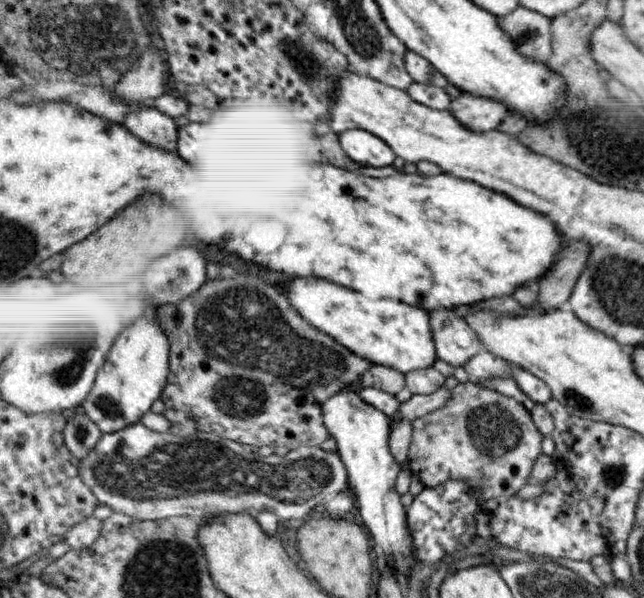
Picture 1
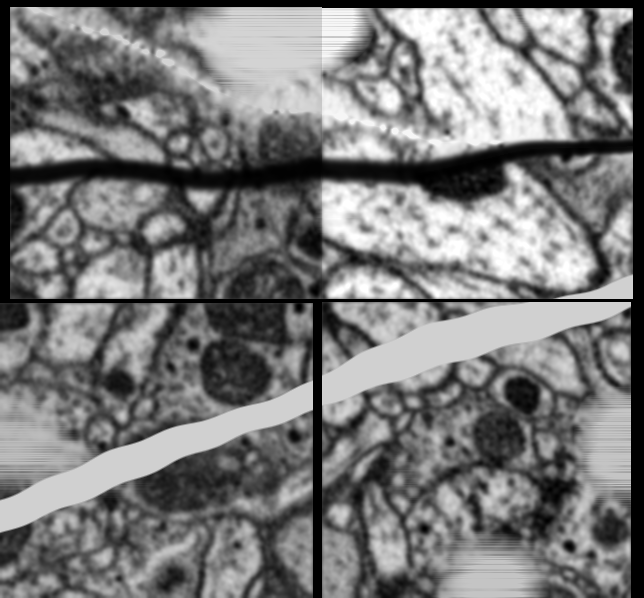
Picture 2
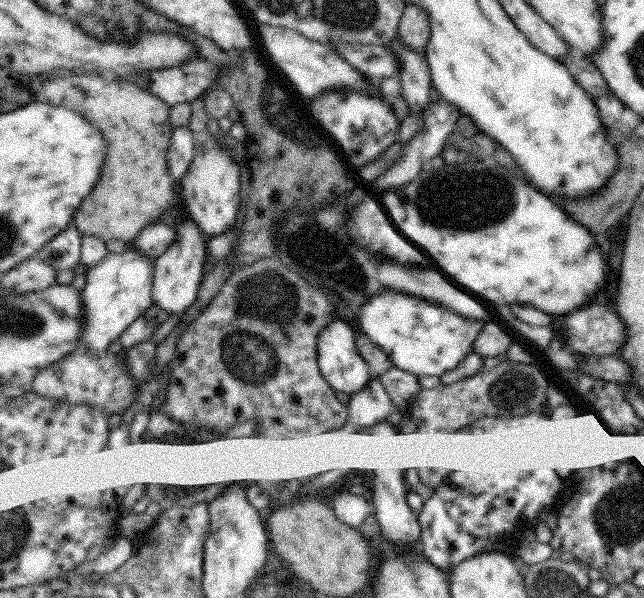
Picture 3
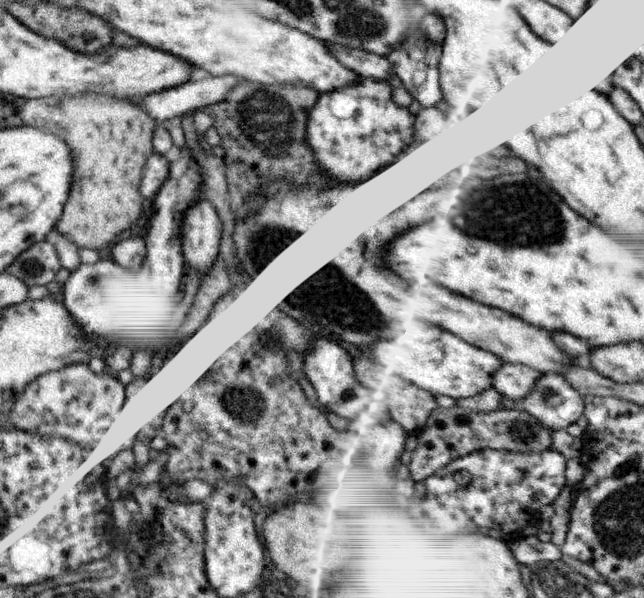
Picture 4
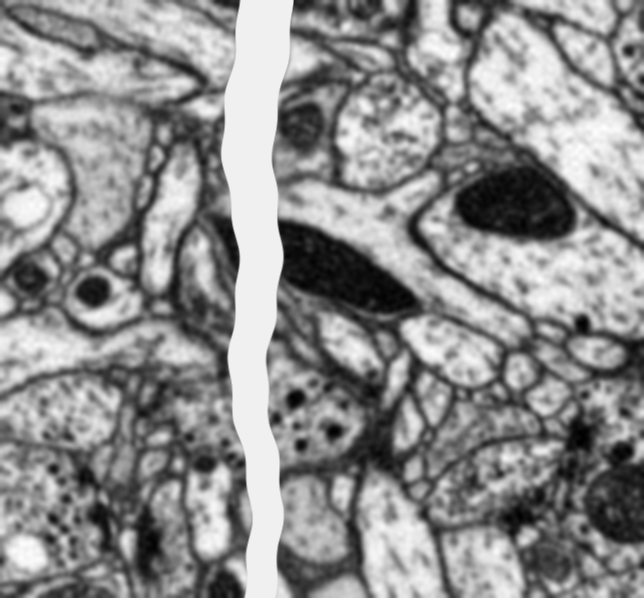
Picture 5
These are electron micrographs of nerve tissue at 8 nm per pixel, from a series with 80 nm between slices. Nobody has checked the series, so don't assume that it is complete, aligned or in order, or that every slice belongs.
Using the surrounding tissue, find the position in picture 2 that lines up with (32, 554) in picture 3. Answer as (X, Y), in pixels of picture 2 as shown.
(28, 550)

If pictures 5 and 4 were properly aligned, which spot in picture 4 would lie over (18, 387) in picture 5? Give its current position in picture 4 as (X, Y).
(28, 381)

